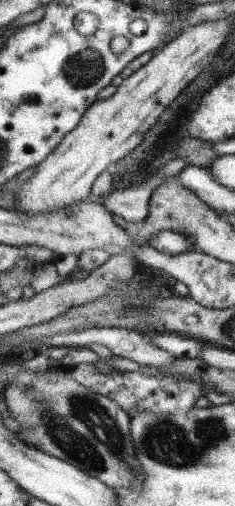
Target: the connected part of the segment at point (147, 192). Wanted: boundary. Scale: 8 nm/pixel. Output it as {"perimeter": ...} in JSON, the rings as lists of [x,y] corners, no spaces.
{"perimeter":[[[173,158],[169,160],[163,168],[159,168],[153,176],[149,176],[143,184],[135,188],[125,188],[125,190],[115,190],[109,196],[101,200],[103,208],[119,218],[123,218],[127,224],[137,224],[143,222],[149,216],[149,202],[153,192],[165,184],[165,178],[177,176],[185,168],[185,160]]]}

